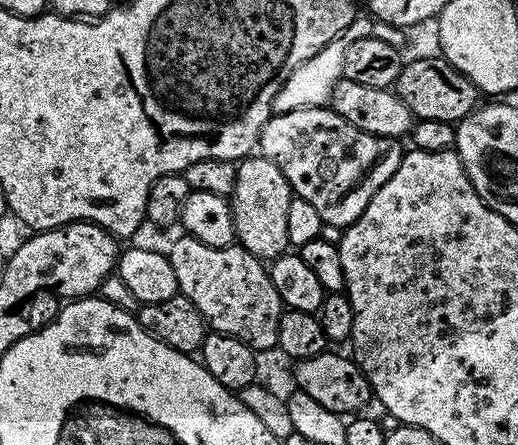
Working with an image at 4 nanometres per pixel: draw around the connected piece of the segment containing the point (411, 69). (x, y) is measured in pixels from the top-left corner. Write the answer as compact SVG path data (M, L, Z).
M436 54L425 55L422 59L413 59L402 66L399 77L395 84L395 90L398 97L403 101L403 105L407 105L407 109L411 109L411 113L417 119L430 119L431 121L447 121L454 125L461 122L463 117L467 117L471 112L477 110L479 106L479 92L474 83L463 73L459 73L459 69L455 69L443 57Z

